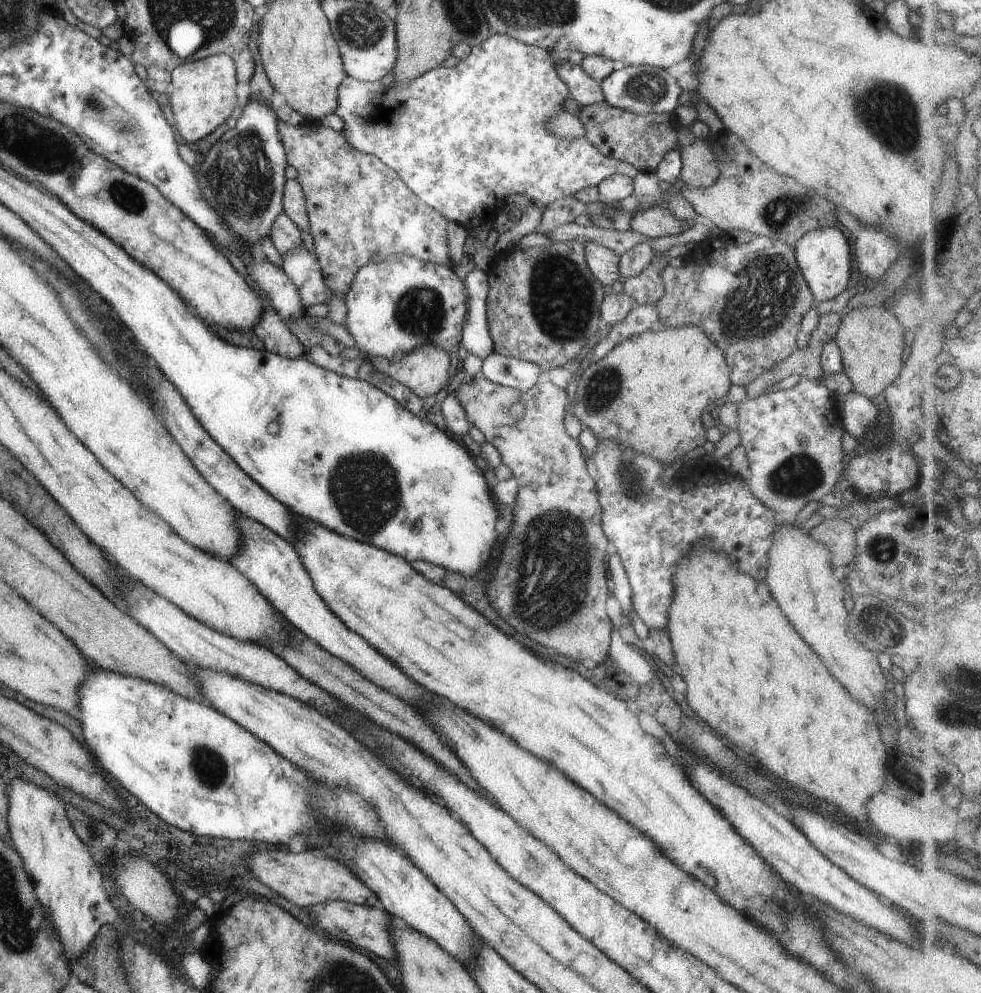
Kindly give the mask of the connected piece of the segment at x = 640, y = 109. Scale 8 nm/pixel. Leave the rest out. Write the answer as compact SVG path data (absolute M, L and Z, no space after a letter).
M650 65L624 66L614 70L601 81L601 87L606 104L637 115L676 113L678 100L682 96L681 86L674 76L670 75L666 69Z

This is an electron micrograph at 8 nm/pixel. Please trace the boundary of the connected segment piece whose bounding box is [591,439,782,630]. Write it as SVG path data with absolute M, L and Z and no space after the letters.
M599 440L596 450L594 450L594 456L592 456L592 464L594 464L593 473L595 475L597 483L597 495L602 508L602 528L603 533L607 537L610 548L621 557L624 568L626 570L627 579L629 580L629 586L633 591L631 601L633 602L633 609L636 611L638 618L648 626L649 630L667 630L668 628L668 606L674 598L674 584L672 584L672 578L674 578L674 572L678 568L678 562L684 560L690 550L694 548L694 544L706 544L706 546L712 546L716 552L722 552L728 556L728 560L732 564L738 564L738 572L742 570L744 574L756 578L758 582L764 582L766 580L766 570L768 570L768 550L774 542L774 532L780 524L782 518L776 518L776 514L770 511L758 498L754 497L754 494L750 492L750 486L745 478L732 471L727 471L722 468L718 462L707 463L702 459L701 463L694 465L692 470L686 470L686 472L678 472L678 474L672 478L670 467L665 467L662 462L658 462L656 458L652 456L646 456L646 454L640 454L636 452L634 448L626 448L626 446L620 446L616 440Z

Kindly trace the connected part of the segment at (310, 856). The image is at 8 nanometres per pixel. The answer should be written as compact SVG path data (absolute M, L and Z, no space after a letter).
M311 849L300 853L282 852L282 850L260 852L252 856L250 864L256 872L256 880L260 880L268 888L275 890L277 894L300 908L306 909L308 906L316 906L328 900L342 900L377 909L383 908L377 894L374 894L359 879L359 876L352 874L344 864L340 864L335 858L318 855Z

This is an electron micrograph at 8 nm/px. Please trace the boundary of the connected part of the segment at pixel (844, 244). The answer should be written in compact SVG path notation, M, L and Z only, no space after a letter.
M822 228L807 232L794 246L797 262L805 276L816 305L830 300L848 289L851 274L851 253L848 239L837 228Z

